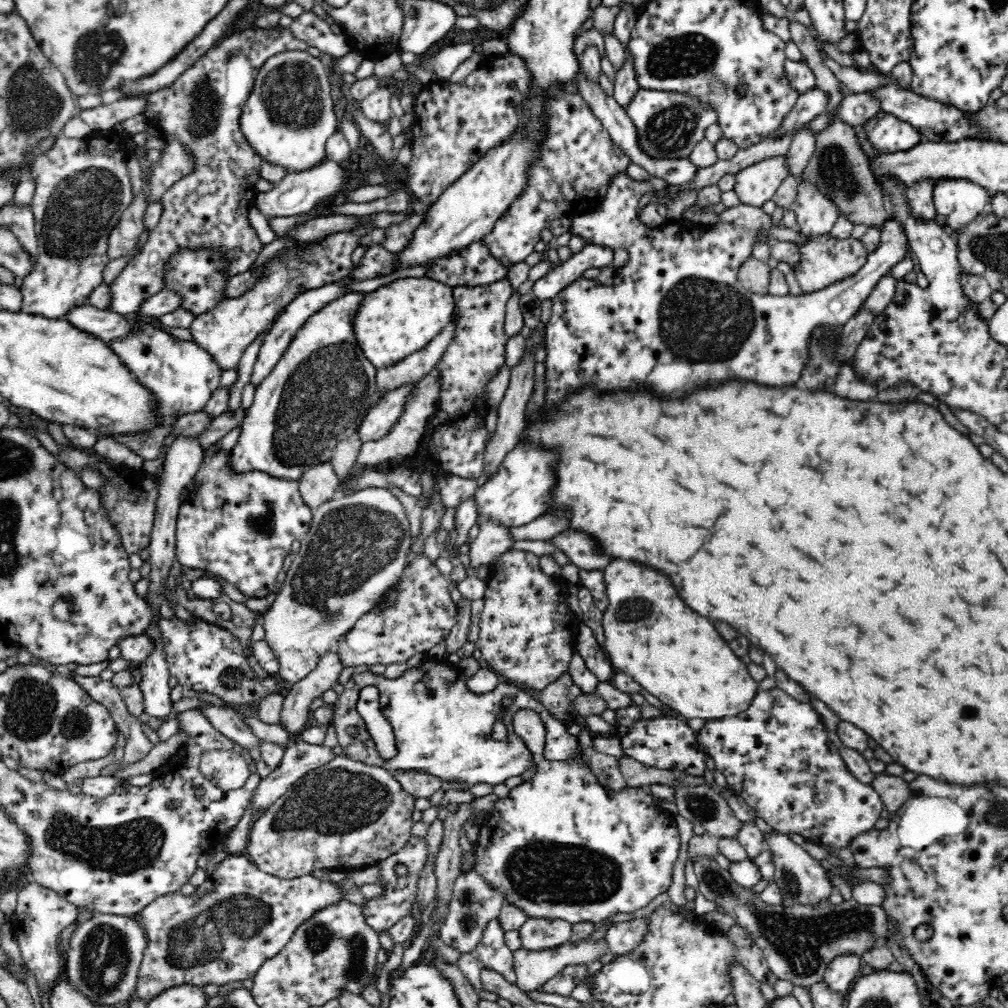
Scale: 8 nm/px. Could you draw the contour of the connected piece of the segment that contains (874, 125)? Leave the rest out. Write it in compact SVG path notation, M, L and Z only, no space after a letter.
M882 110L869 118L864 127L867 138L880 153L905 151L923 140L911 124Z

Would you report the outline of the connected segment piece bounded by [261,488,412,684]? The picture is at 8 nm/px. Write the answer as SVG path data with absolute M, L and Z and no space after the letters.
M364 488L350 495L337 495L313 510L308 532L286 572L274 602L262 613L264 640L279 662L277 679L296 683L315 669L320 657L333 650L355 622L377 605L381 596L398 580L410 562L412 546L409 520L404 507L387 488Z

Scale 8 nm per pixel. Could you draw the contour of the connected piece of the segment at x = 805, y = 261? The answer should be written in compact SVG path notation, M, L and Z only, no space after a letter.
M831 234L806 236L806 240L798 242L798 251L800 251L801 259L792 272L796 275L804 293L816 292L816 290L822 290L822 288L851 278L866 265L868 256L866 244L861 239L856 240L850 237L846 240L838 240L838 238L832 238Z

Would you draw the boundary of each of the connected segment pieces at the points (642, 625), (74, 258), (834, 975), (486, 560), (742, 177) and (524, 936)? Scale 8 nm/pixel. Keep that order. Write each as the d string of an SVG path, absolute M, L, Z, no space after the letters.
M623 558L610 561L602 571L608 597L608 606L603 610L605 642L602 645L616 671L632 676L650 695L688 720L720 720L748 710L758 692L758 683L752 680L746 664L732 652L728 642L724 642L716 632L714 624L684 606L682 598L664 574L639 562L626 562Z
M114 128L94 130L93 133L89 133L86 137L81 139L68 138L60 136L55 140L50 150L47 150L41 155L36 155L29 166L29 171L26 176L31 178L35 182L35 193L33 196L32 213L34 213L35 219L35 234L38 239L38 258L34 263L32 272L24 278L22 282L21 293L23 296L21 310L26 314L38 314L46 318L62 319L65 314L74 307L82 306L87 303L88 295L96 289L104 281L104 270L106 266L111 262L108 257L109 239L112 230L120 222L120 218L124 213L124 210L128 209L128 206L134 201L134 192L132 191L132 182L128 175L128 168L126 167L126 158L128 153L133 153L126 148L126 138L130 136L124 134L123 131L116 131Z
M846 954L837 956L828 964L822 981L826 981L834 991L848 994L854 980L861 975L860 955Z
M477 520L479 533L472 540L469 550L464 557L468 575L472 575L472 569L489 565L494 558L502 556L508 551L513 542L509 535L510 526L500 526L493 520Z
M776 155L735 174L734 190L742 204L762 207L776 194L780 183L790 174L786 155Z
M530 917L519 928L522 946L526 950L552 950L569 942L573 925L560 918Z

